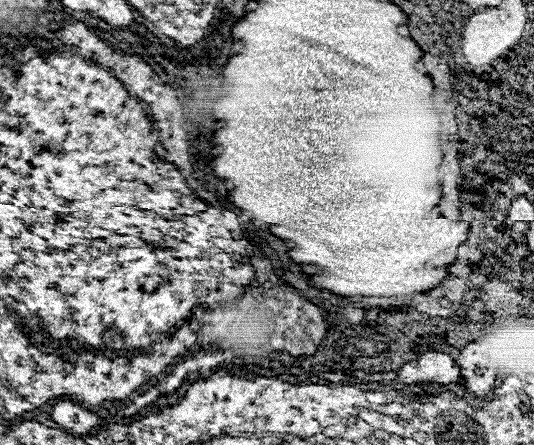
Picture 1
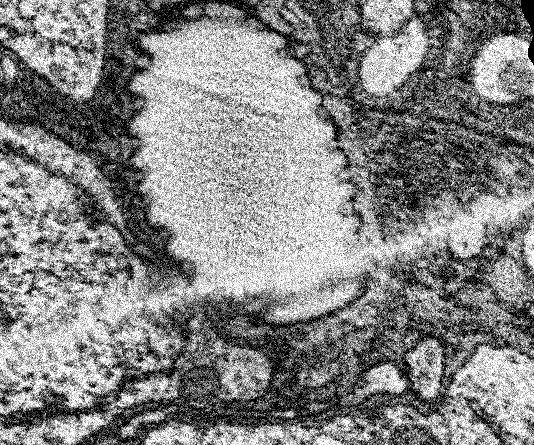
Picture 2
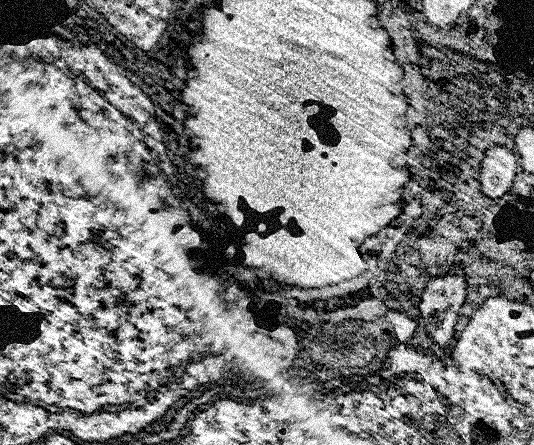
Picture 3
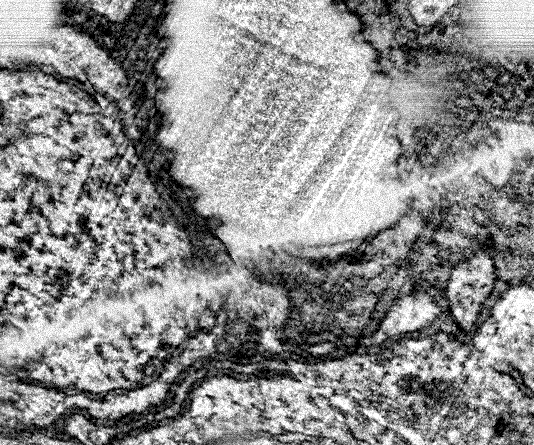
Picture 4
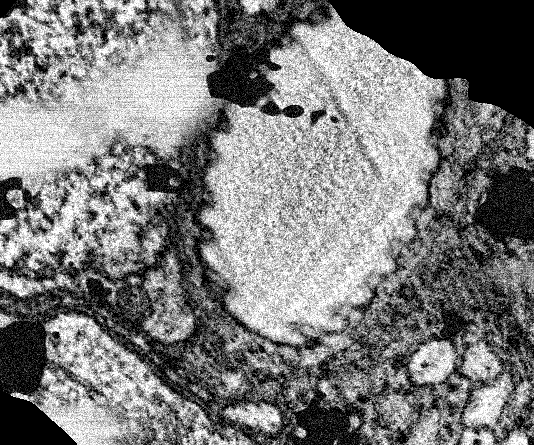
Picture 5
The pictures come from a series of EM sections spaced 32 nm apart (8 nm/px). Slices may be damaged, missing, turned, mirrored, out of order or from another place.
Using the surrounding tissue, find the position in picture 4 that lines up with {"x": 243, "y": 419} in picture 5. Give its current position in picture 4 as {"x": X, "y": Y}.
{"x": 399, "y": 324}

